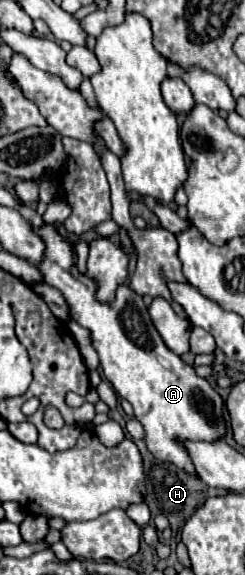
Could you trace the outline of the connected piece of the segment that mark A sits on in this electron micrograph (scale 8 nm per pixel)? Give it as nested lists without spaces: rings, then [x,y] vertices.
[[[41,225],[41,227],[33,227],[35,233],[39,233],[39,237],[45,243],[45,253],[43,253],[43,261],[39,265],[35,265],[45,283],[59,289],[69,305],[69,313],[71,319],[75,319],[81,327],[89,329],[91,333],[91,345],[95,347],[103,373],[105,377],[111,381],[111,385],[115,387],[117,395],[121,399],[127,399],[133,405],[133,413],[135,417],[141,421],[143,429],[145,429],[145,443],[147,449],[163,461],[169,461],[189,473],[195,475],[193,463],[187,455],[187,451],[183,447],[179,447],[175,443],[175,439],[191,439],[191,441],[215,441],[221,439],[225,433],[225,419],[223,419],[223,399],[219,397],[219,393],[215,393],[215,389],[209,385],[207,379],[199,377],[195,373],[195,369],[187,363],[181,361],[179,355],[175,355],[173,351],[169,351],[163,343],[163,339],[159,337],[157,329],[151,323],[151,317],[147,313],[147,307],[143,303],[143,297],[139,293],[135,293],[127,283],[119,285],[119,289],[115,291],[115,299],[111,303],[101,303],[97,301],[97,289],[99,283],[91,277],[87,277],[85,273],[81,273],[75,265],[75,253],[73,253],[73,245],[57,231],[55,225]]]

